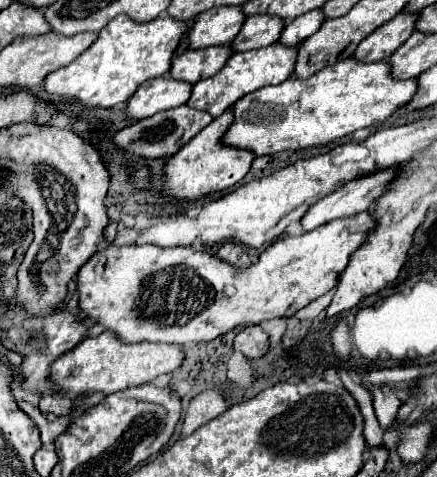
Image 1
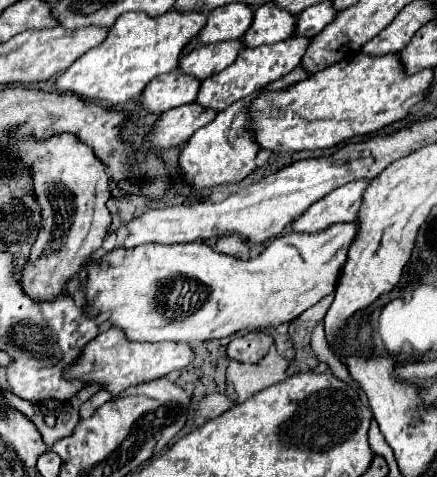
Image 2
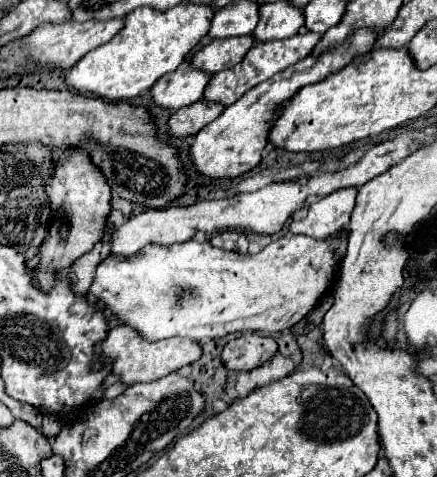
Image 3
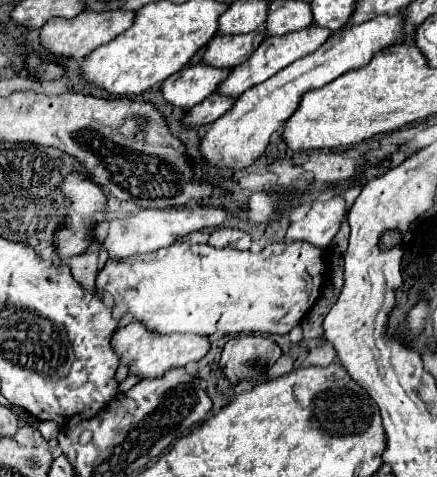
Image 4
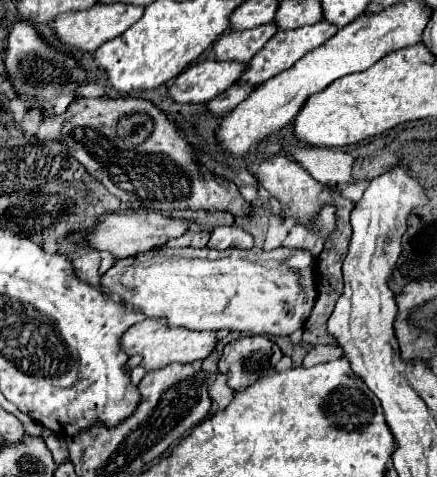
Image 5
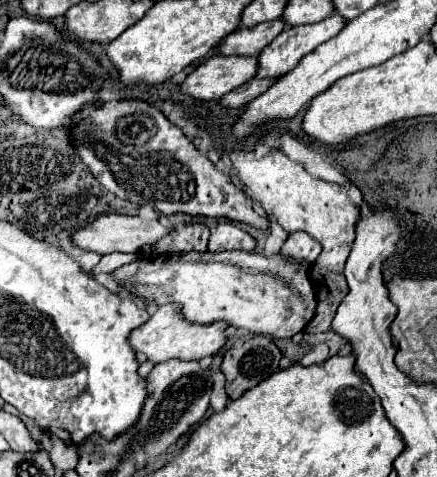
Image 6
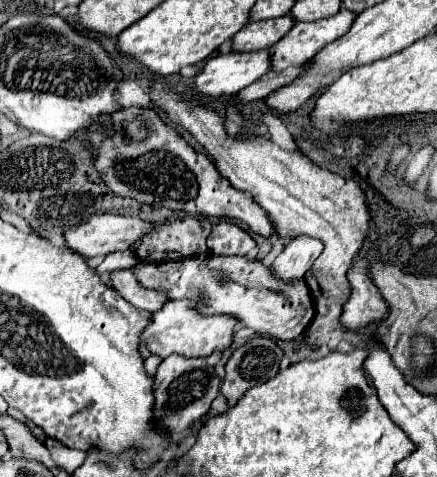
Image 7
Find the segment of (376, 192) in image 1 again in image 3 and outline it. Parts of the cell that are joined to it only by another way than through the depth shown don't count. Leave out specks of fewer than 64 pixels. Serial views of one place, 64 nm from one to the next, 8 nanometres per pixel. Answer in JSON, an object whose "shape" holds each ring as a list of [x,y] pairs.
{"shape":[[[358,188],[336,190],[310,204],[306,218],[290,224],[292,234],[306,234],[312,238],[328,238],[340,228],[348,226],[352,208],[356,206]]]}

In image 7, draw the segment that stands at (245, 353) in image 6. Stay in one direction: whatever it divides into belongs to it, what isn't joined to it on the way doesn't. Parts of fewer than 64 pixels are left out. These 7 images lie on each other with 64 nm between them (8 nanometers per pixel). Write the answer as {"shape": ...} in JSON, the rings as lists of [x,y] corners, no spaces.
{"shape":[[[256,336],[236,348],[226,362],[226,378],[220,388],[228,400],[228,406],[234,406],[252,386],[264,384],[276,376],[280,360],[282,350],[272,338],[266,336]]]}

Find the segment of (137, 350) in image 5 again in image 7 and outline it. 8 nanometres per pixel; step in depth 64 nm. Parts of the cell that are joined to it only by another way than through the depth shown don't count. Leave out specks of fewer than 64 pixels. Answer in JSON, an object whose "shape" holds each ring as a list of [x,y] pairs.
{"shape":[[[170,300],[158,312],[152,314],[152,320],[140,334],[140,342],[144,342],[148,350],[160,358],[166,358],[170,354],[204,358],[212,352],[222,352],[230,346],[234,326],[236,320],[232,316],[200,316],[192,310],[192,304],[188,300]]]}

